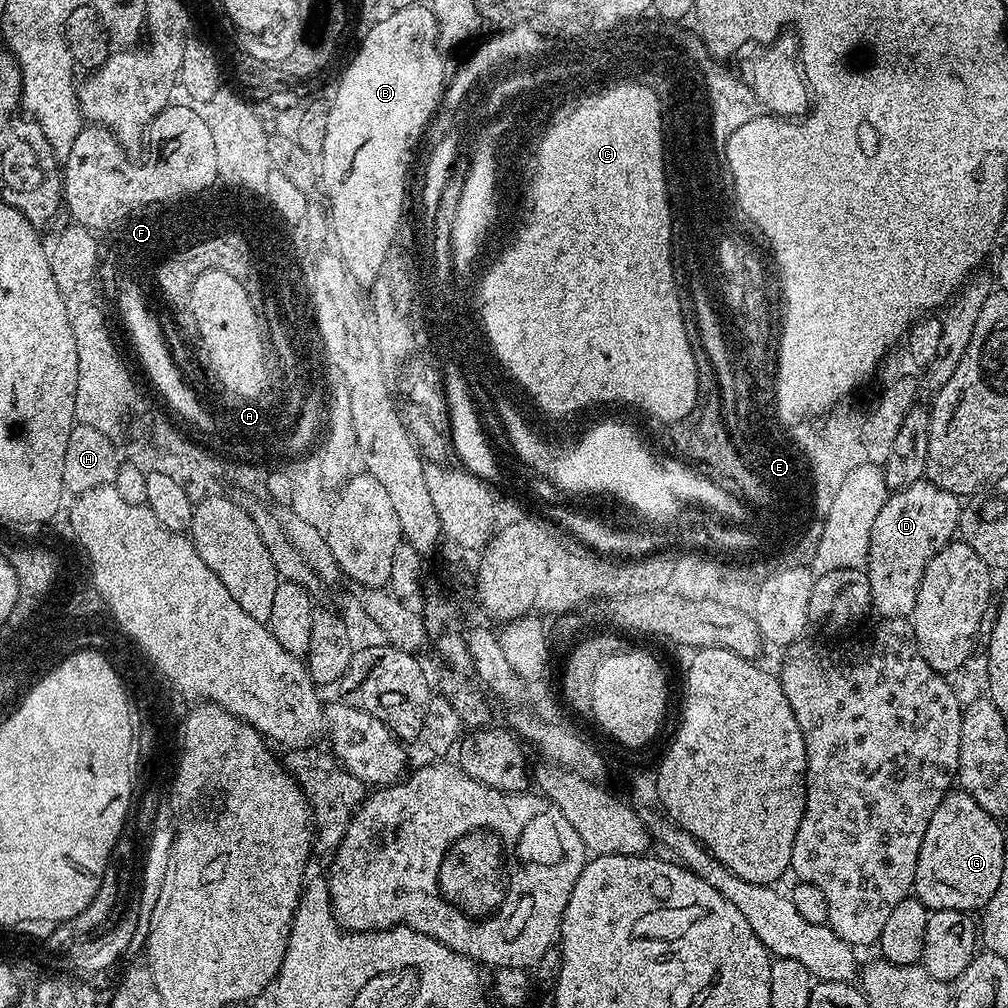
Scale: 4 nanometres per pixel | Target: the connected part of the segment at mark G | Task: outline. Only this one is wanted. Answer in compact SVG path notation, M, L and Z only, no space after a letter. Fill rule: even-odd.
M949 790L938 802L938 810L930 814L930 826L926 826L926 838L922 838L922 850L918 850L916 867L915 899L921 900L930 910L958 910L975 913L982 910L994 898L998 882L1002 882L1002 862L1004 852L1004 832L1000 829L1001 821L991 816L963 790Z

